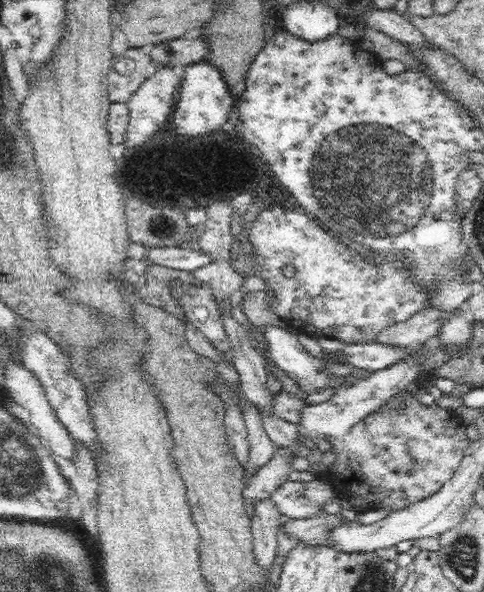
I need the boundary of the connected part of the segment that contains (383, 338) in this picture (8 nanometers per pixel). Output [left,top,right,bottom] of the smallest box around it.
[377,307,448,351]

